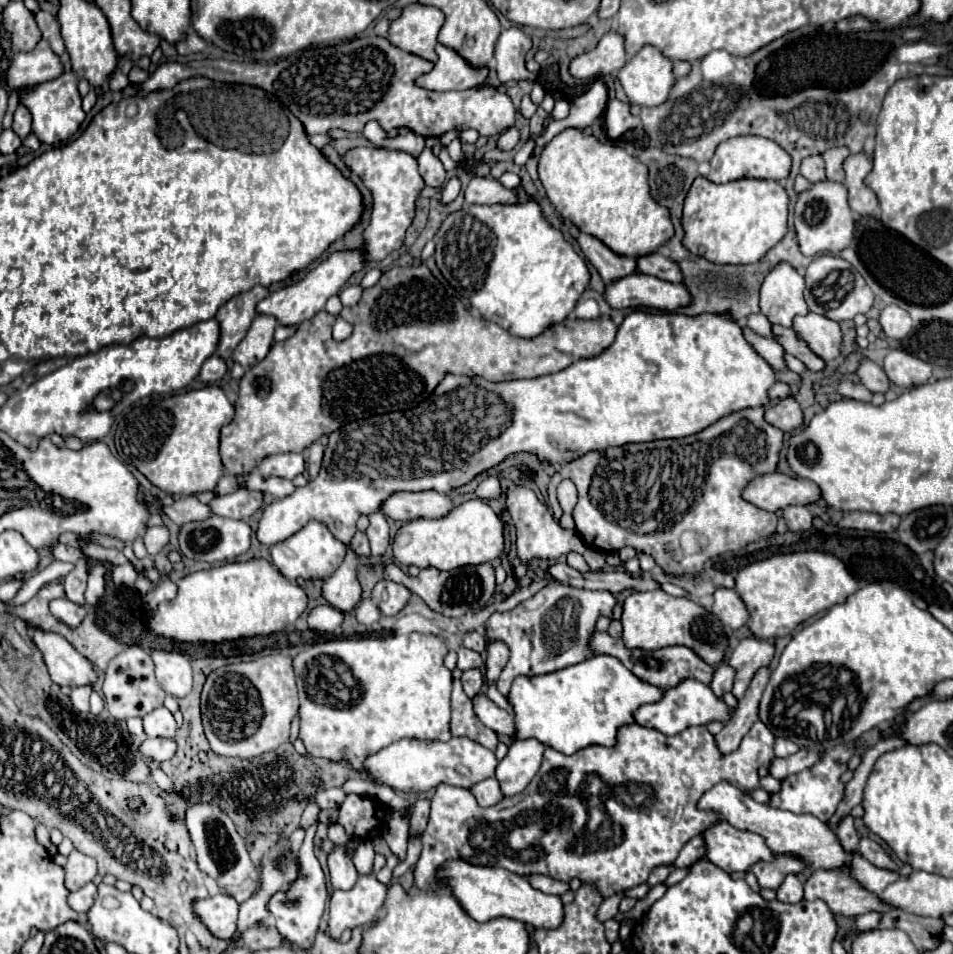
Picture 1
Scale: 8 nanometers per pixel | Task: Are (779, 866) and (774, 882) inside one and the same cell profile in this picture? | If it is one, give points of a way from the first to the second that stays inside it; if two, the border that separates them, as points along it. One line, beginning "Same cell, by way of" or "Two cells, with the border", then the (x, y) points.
Same cell, by way of (775, 874)

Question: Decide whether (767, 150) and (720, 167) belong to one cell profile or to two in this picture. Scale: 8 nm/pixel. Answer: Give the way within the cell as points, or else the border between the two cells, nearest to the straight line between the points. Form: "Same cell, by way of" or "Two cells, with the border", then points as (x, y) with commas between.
Same cell, by way of (728, 169)

